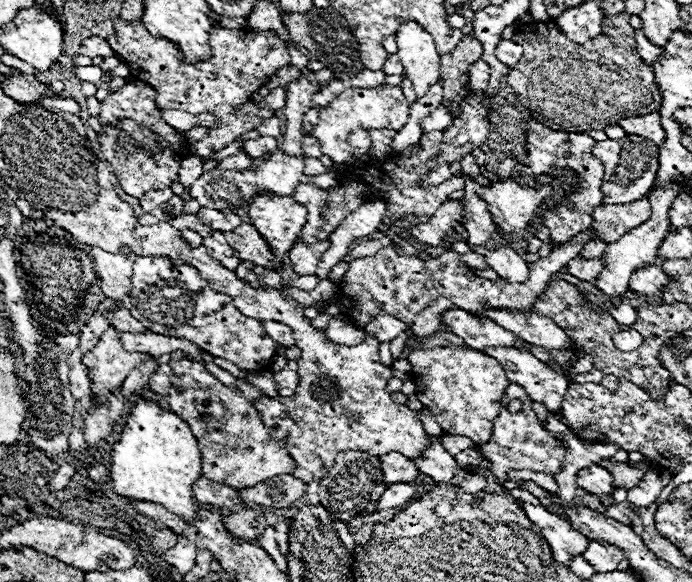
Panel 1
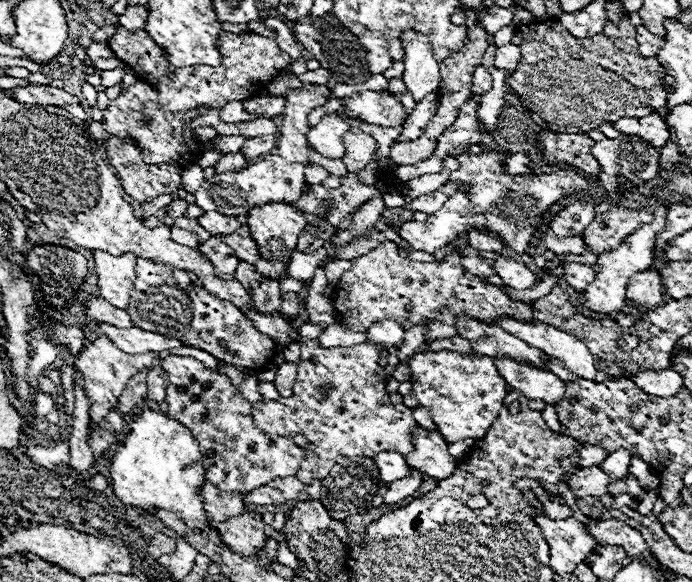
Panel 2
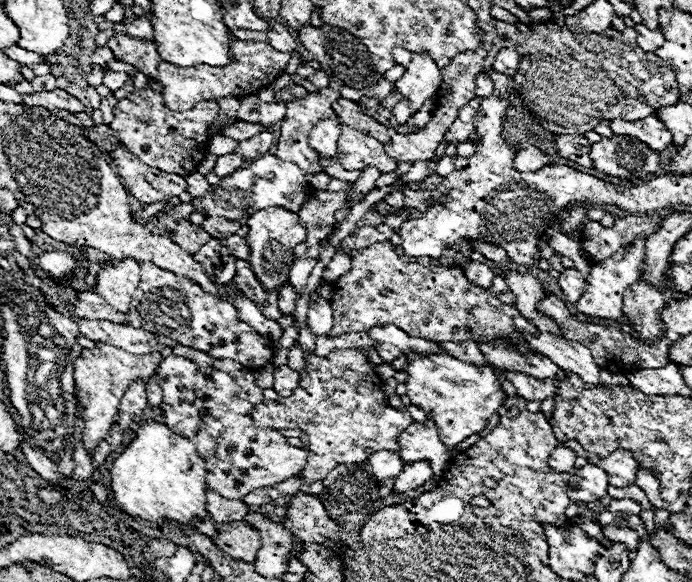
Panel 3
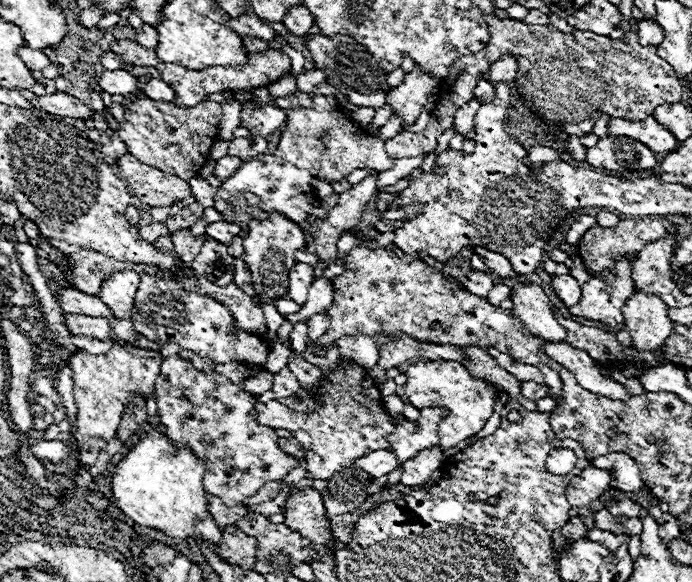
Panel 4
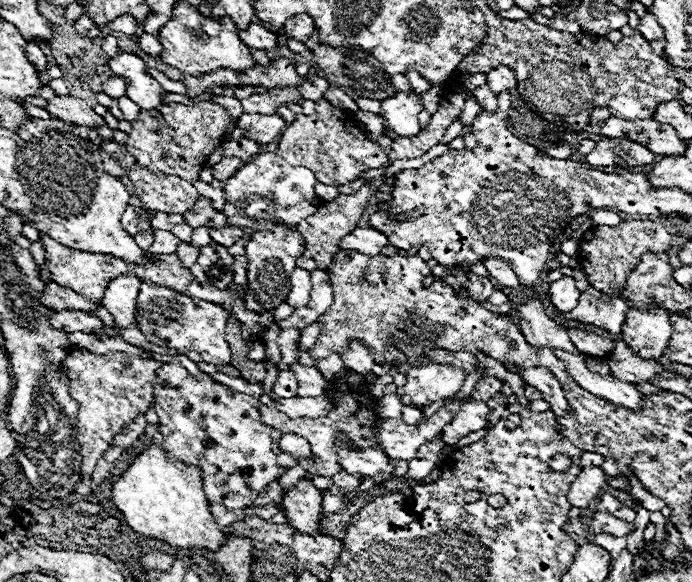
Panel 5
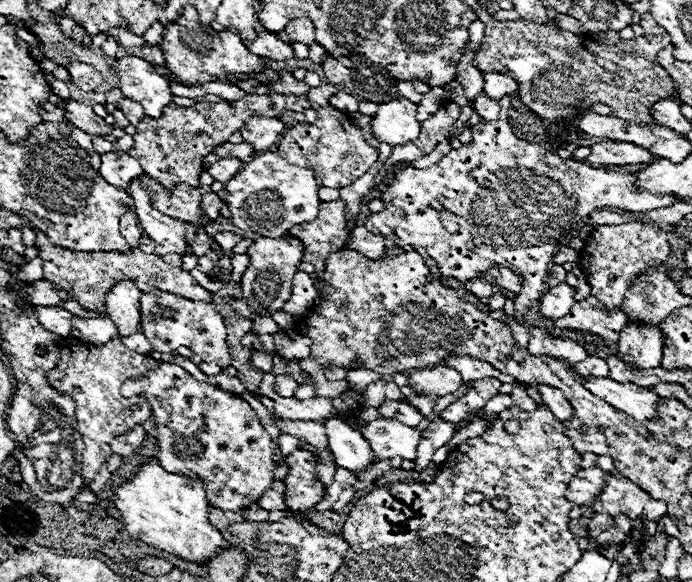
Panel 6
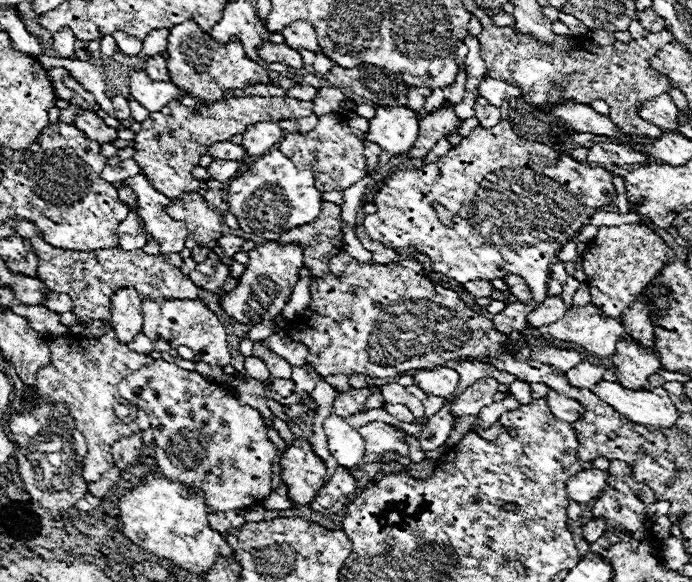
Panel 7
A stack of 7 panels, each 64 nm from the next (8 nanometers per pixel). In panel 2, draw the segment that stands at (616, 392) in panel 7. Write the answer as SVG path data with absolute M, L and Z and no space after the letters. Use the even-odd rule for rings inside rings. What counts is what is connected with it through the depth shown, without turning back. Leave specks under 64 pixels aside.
M498 318L496 320L500 328L514 334L516 338L524 340L526 344L542 350L548 356L554 356L564 362L564 366L586 380L594 380L596 366L590 350L574 336L558 330L556 326L550 326L546 322L534 320L530 324L514 320L514 318Z

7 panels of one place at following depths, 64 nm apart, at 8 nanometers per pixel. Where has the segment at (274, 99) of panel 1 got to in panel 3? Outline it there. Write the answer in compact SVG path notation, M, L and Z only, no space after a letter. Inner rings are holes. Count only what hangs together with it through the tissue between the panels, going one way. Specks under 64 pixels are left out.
M254 94L240 98L238 118L244 122L260 122L264 126L274 126L276 122L284 120L284 114L286 114L284 102L262 102Z

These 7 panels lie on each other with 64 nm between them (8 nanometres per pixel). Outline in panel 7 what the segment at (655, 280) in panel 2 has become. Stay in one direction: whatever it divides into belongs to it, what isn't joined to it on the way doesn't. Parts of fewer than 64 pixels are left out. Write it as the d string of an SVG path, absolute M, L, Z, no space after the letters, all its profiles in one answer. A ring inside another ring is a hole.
M630 336L620 338L618 346L616 346L616 366L620 368L618 372L618 382L626 388L632 390L642 390L646 384L646 378L650 374L654 374L656 370L660 370L660 354L656 352L648 352L644 346L640 346L636 340L632 340Z

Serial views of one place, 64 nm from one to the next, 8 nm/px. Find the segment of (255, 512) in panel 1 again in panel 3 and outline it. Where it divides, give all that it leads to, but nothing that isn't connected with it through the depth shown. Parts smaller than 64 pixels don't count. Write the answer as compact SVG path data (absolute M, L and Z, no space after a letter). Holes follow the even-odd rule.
M228 522L228 526L216 526L218 536L214 544L228 556L254 562L256 554L262 546L260 542L260 532L254 526L240 522Z

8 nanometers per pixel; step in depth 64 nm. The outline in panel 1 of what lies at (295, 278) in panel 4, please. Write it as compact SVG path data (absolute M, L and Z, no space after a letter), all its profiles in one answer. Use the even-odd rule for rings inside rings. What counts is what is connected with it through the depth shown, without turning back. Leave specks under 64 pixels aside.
M302 238L296 240L296 244L292 246L292 250L288 252L288 258L292 262L292 270L296 274L308 276L308 274L316 274L316 264L320 260L320 256L328 250L330 240L320 240L312 246L308 246Z

